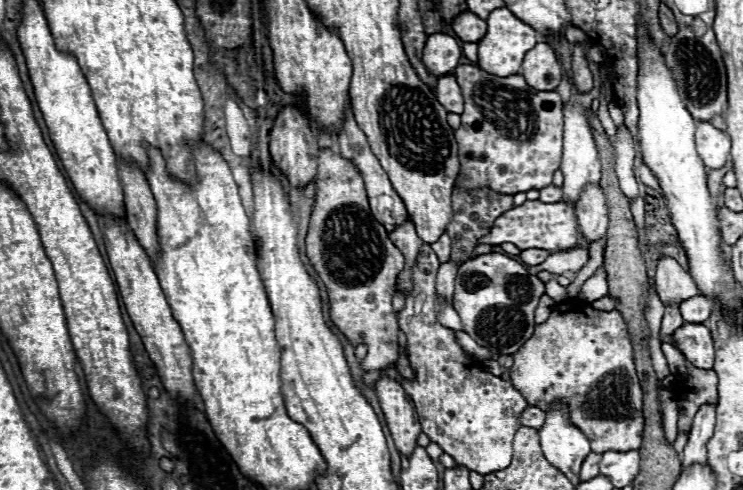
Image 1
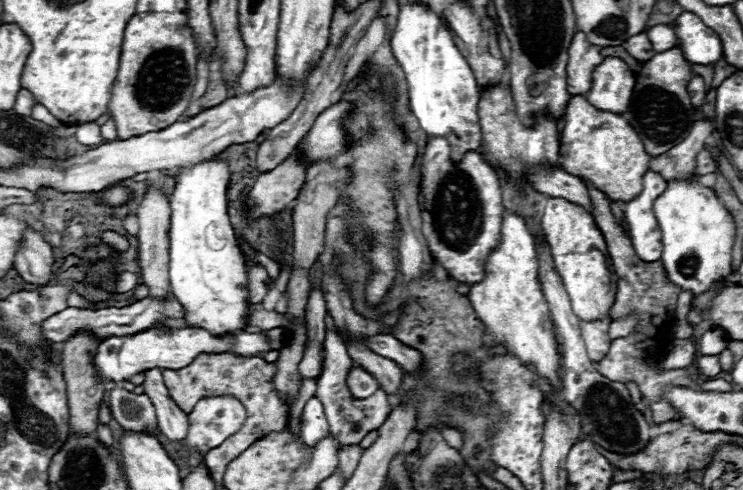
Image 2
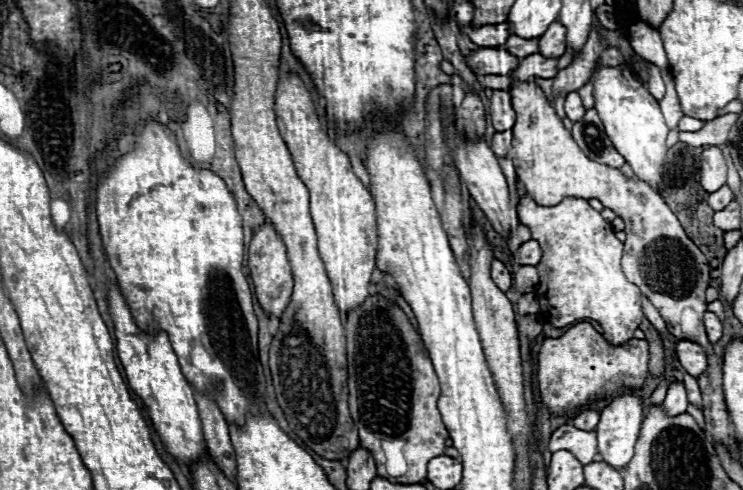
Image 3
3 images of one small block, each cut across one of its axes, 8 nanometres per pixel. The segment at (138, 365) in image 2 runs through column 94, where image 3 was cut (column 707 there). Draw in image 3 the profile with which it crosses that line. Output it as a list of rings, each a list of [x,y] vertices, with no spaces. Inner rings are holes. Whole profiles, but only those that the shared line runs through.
[[[680,340],[676,346],[676,356],[678,356],[682,368],[694,378],[698,378],[708,368],[708,356],[706,356],[704,348],[696,342]]]

